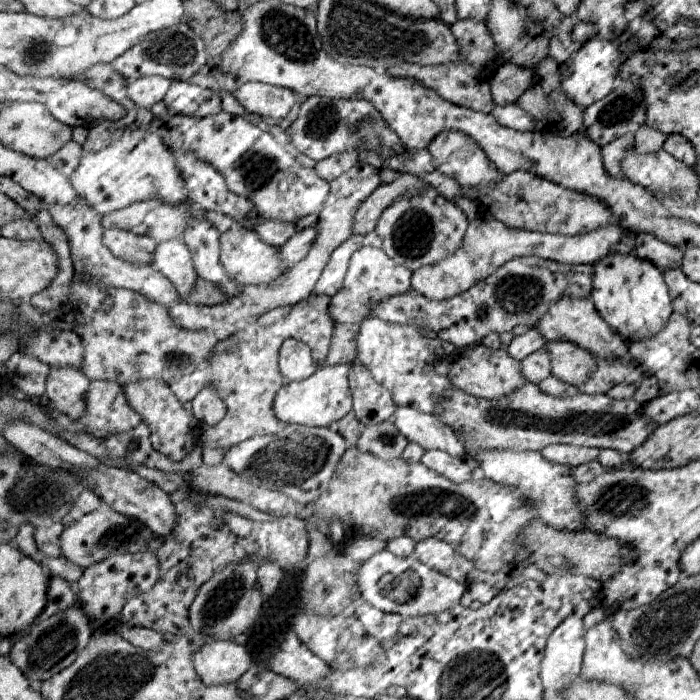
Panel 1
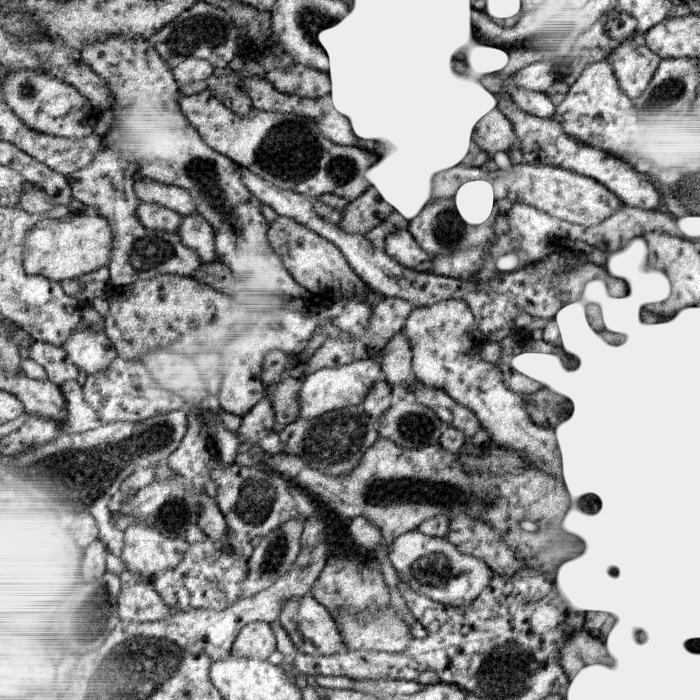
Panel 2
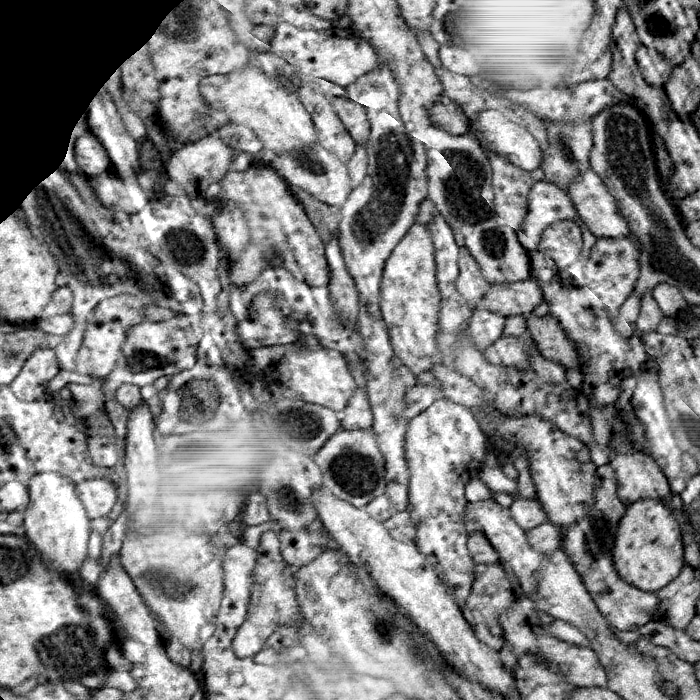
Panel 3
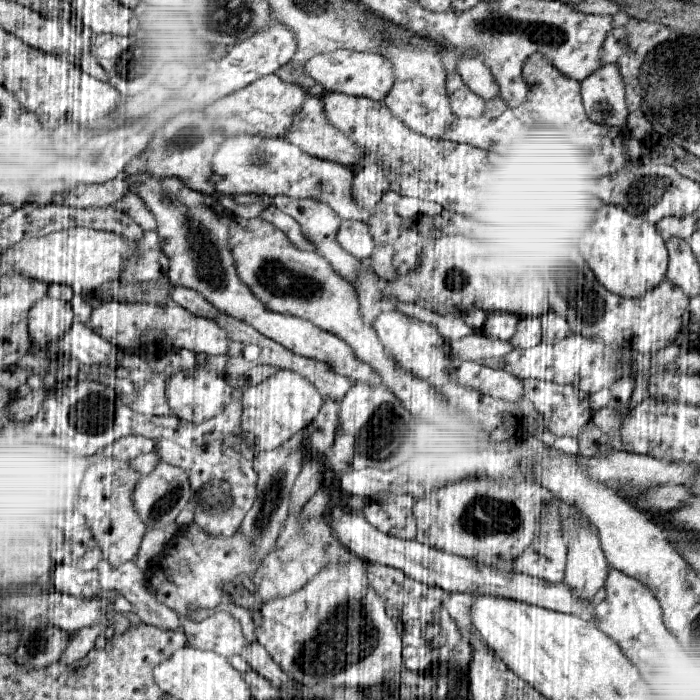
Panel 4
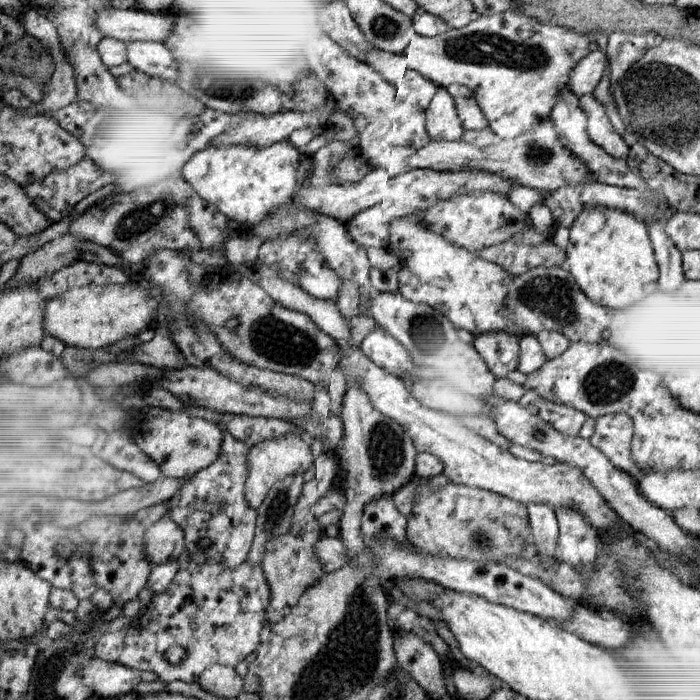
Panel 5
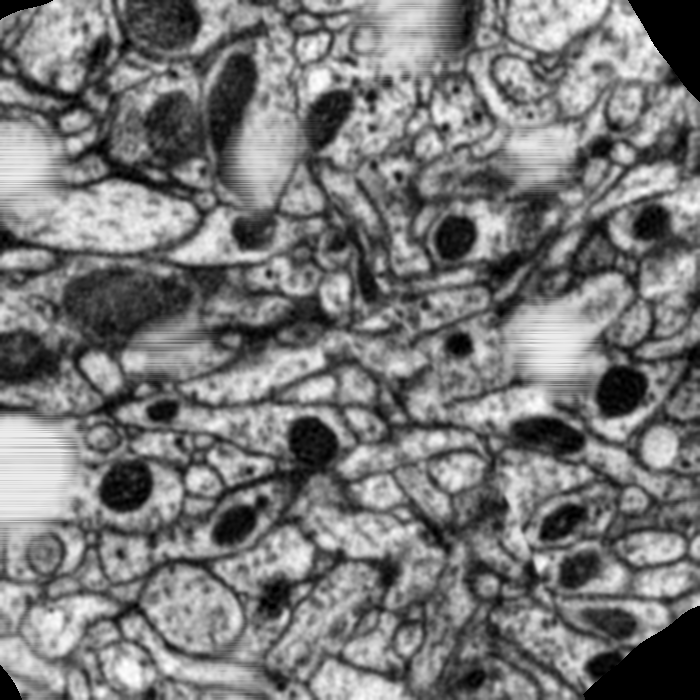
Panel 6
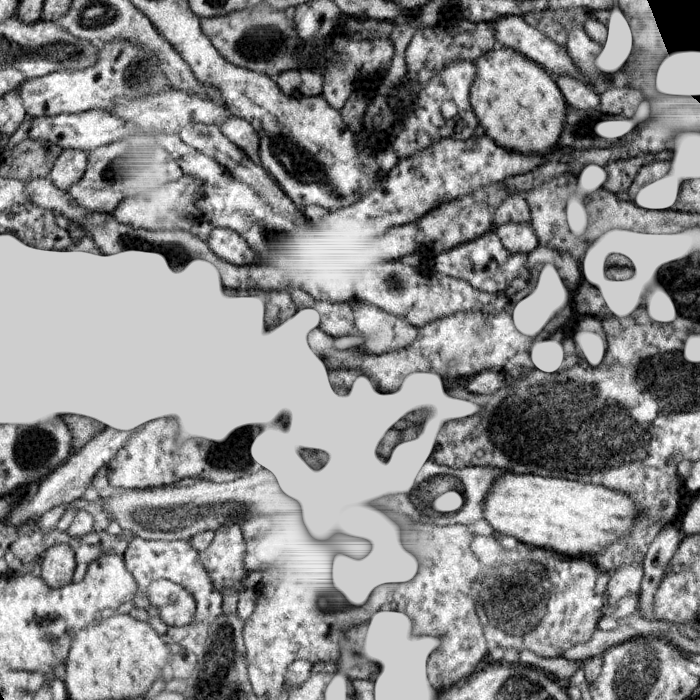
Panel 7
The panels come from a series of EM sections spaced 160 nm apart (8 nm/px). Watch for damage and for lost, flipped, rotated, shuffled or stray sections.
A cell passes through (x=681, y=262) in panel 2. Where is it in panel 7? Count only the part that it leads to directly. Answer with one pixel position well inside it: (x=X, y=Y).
(x=517, y=101)

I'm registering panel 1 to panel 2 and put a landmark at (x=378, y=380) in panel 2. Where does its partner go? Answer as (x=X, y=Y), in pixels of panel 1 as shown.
(x=344, y=393)

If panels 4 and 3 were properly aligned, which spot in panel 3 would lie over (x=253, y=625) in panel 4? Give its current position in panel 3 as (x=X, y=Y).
(x=131, y=504)

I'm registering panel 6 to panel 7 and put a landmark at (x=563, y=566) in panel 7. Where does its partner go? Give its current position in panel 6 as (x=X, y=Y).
(x=132, y=169)

